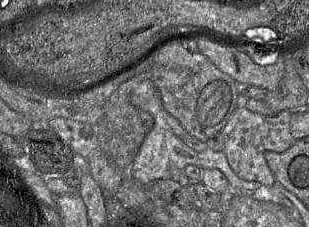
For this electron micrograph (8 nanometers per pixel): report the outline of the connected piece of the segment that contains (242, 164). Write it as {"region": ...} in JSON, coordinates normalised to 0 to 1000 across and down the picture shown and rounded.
{"region":[[[793,471],[764,476],[715,577],[725,612],[725,674],[754,758],[793,797],[838,802],[874,828],[893,802],[858,700],[861,665],[926,665],[948,630],[939,581],[942,489],[906,489],[880,511],[816,493]]]}

